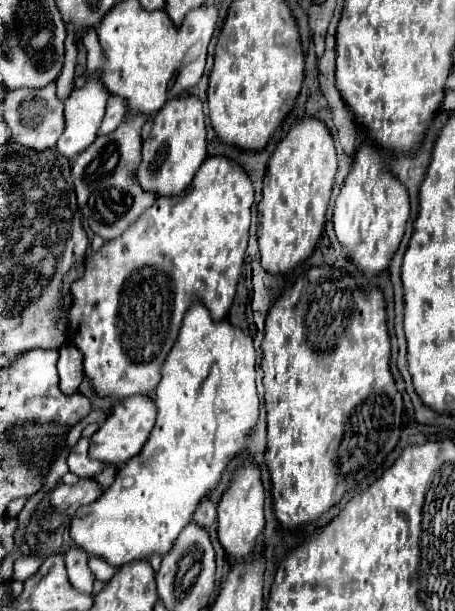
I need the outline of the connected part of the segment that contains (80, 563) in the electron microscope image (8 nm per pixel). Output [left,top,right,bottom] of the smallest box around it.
[65,546,95,594]

